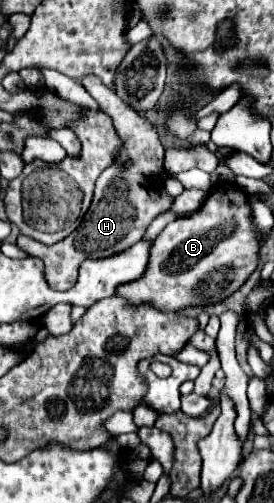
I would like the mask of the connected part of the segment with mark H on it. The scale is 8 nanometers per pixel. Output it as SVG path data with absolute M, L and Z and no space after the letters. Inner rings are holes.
M83 77L81 79L87 93L101 105L103 113L107 113L113 119L113 125L119 133L119 137L125 141L121 155L115 159L111 167L107 167L95 185L95 195L89 211L85 213L81 225L63 241L47 247L31 237L19 235L17 245L27 251L29 255L39 257L45 263L45 275L51 281L53 289L67 291L77 281L79 265L85 259L101 259L101 257L113 257L113 253L123 253L137 241L141 241L145 229L153 221L155 215L167 211L173 203L173 197L169 197L159 185L157 179L149 181L147 173L157 173L163 169L163 145L159 141L159 133L153 123L137 115L135 109L129 109L121 97L117 97L111 89L105 89L105 85L99 81L99 77ZM125 201L133 207L133 221L129 221L129 213L125 213Z

